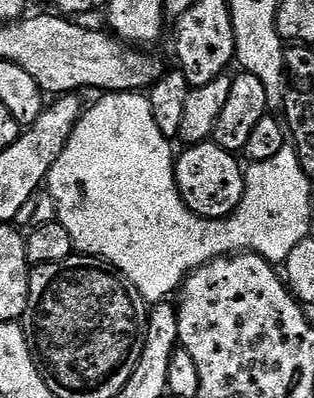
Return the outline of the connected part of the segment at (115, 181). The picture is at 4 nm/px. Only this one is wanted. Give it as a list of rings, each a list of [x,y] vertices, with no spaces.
[[[114,91],[102,94],[100,98],[101,100],[90,111],[88,108],[82,114],[81,120],[75,125],[75,129],[63,149],[63,153],[59,153],[55,165],[49,171],[47,191],[49,187],[49,195],[53,198],[53,207],[57,210],[55,219],[56,222],[63,225],[63,229],[67,229],[67,233],[71,233],[71,241],[75,239],[97,239],[97,235],[113,235],[113,239],[137,239],[137,235],[141,235],[141,239],[149,239],[149,235],[153,235],[153,247],[145,247],[145,251],[153,251],[153,255],[133,255],[133,251],[101,251],[97,258],[104,259],[110,267],[115,267],[124,273],[131,281],[131,285],[135,285],[135,289],[139,289],[139,293],[144,297],[146,304],[156,305],[163,303],[170,298],[169,294],[172,291],[174,294],[180,288],[191,272],[199,269],[204,263],[210,263],[212,259],[222,259],[224,255],[247,252],[245,243],[249,243],[249,219],[241,219],[241,211],[236,208],[223,219],[205,219],[202,215],[194,213],[185,204],[177,188],[174,144],[163,133],[159,133],[159,125],[155,125],[155,116],[151,114],[151,105],[144,94],[136,91]]]

